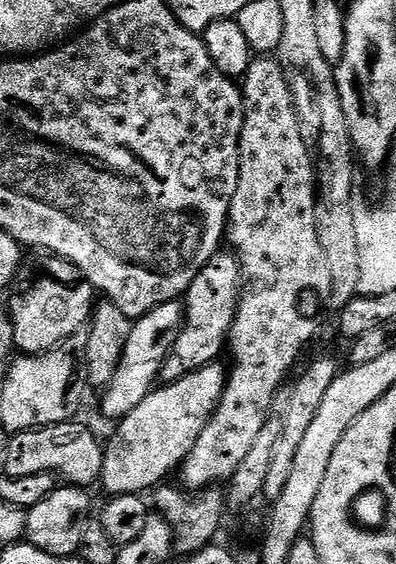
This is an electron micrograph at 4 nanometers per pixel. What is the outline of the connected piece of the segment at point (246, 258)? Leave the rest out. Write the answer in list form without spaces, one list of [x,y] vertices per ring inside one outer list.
[[[272,57],[253,58],[250,69],[243,77],[242,90],[244,128],[240,138],[238,189],[234,189],[234,201],[230,203],[226,232],[227,242],[233,243],[231,246],[234,254],[240,260],[242,276],[236,313],[232,316],[232,325],[228,329],[227,350],[230,355],[232,351],[232,367],[230,363],[228,383],[215,413],[178,467],[178,475],[184,478],[183,486],[188,489],[223,484],[232,478],[234,469],[242,465],[247,451],[254,446],[262,425],[266,425],[268,416],[273,414],[272,402],[275,401],[284,378],[299,361],[304,346],[315,337],[316,330],[320,327],[320,318],[324,315],[324,307],[326,311],[330,304],[330,268],[326,266],[322,245],[318,245],[316,224],[318,171],[314,166],[309,140],[304,138],[300,128],[292,104],[292,94],[279,62]]]

